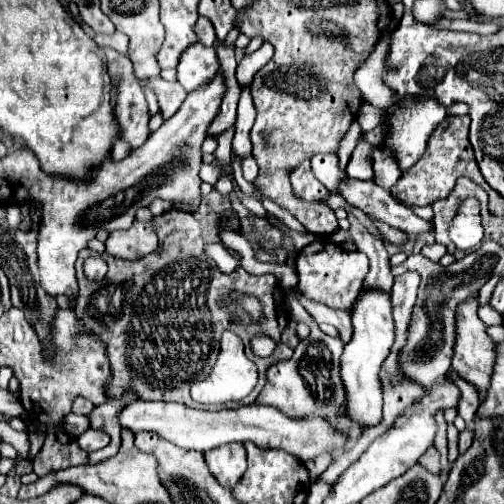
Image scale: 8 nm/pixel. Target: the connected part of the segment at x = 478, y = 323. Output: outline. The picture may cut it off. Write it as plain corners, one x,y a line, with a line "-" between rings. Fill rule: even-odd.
476,295
474,299
470,299
470,303
462,303
462,307
458,307
458,339
454,347
452,369
458,371
468,383
472,383
478,389
480,399
484,401
486,391
490,387
494,361
496,361
496,343
486,333
486,325
478,317
478,295

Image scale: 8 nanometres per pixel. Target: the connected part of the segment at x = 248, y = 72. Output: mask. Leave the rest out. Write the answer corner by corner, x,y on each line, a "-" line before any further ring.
266,43
256,53
244,56
236,70
236,78
241,89
244,85
251,83
254,75
271,60
273,54
274,47

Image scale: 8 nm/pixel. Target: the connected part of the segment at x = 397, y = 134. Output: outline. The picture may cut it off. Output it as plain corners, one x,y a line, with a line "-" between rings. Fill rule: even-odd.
422,95
422,97
412,97
410,101
402,101
398,109
390,117
390,135
386,135
384,143
390,149
392,159
398,163
400,171
408,171
420,157
422,151
426,149
426,141
434,125
438,125
446,117
444,105
438,103
434,95

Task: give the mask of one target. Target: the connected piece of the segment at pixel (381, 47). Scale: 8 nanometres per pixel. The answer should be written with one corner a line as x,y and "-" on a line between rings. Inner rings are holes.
392,29
386,31
386,35
382,35
378,47
374,49
374,55
370,55
370,59
356,71
354,75
354,83
358,85
358,89
362,91
366,103
382,109
382,111
392,111
396,107
396,101
392,99
394,93
386,81
384,81
384,73
388,71
388,49
390,49
390,39
392,39

